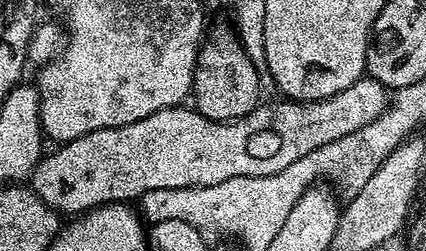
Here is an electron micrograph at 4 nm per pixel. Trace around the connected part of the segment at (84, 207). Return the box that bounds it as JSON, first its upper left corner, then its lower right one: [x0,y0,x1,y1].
[30,76,390,216]

